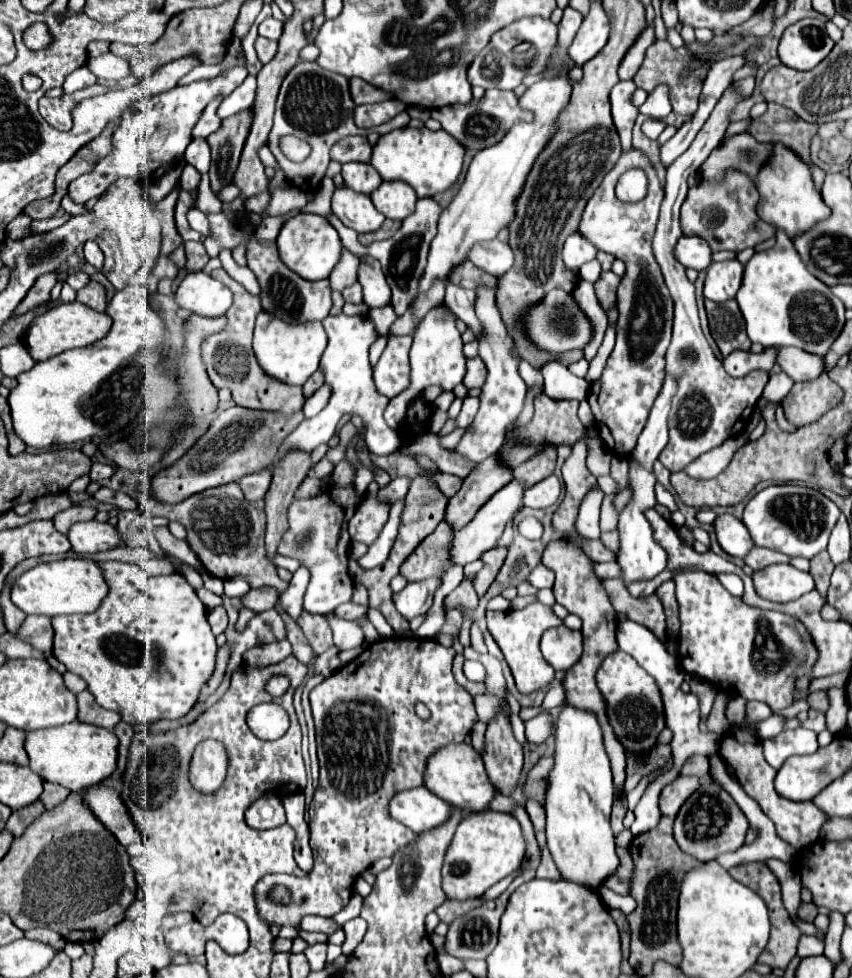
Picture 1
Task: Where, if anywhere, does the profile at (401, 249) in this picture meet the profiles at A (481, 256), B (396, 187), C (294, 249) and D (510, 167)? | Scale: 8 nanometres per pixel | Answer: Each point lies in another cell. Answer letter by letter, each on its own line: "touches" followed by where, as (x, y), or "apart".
A: apart
B: touches (412, 212)
C: touches (336, 231)
D: touches (428, 251)

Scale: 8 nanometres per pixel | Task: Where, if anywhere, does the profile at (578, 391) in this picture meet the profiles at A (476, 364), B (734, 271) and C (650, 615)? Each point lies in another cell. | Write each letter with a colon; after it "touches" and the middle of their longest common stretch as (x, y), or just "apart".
A: apart
B: apart
C: apart

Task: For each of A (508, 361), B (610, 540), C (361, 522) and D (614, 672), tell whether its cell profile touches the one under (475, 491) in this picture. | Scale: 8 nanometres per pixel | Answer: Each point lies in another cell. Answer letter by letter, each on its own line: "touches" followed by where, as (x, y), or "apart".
A: touches (487, 458)
B: apart
C: apart
D: apart

